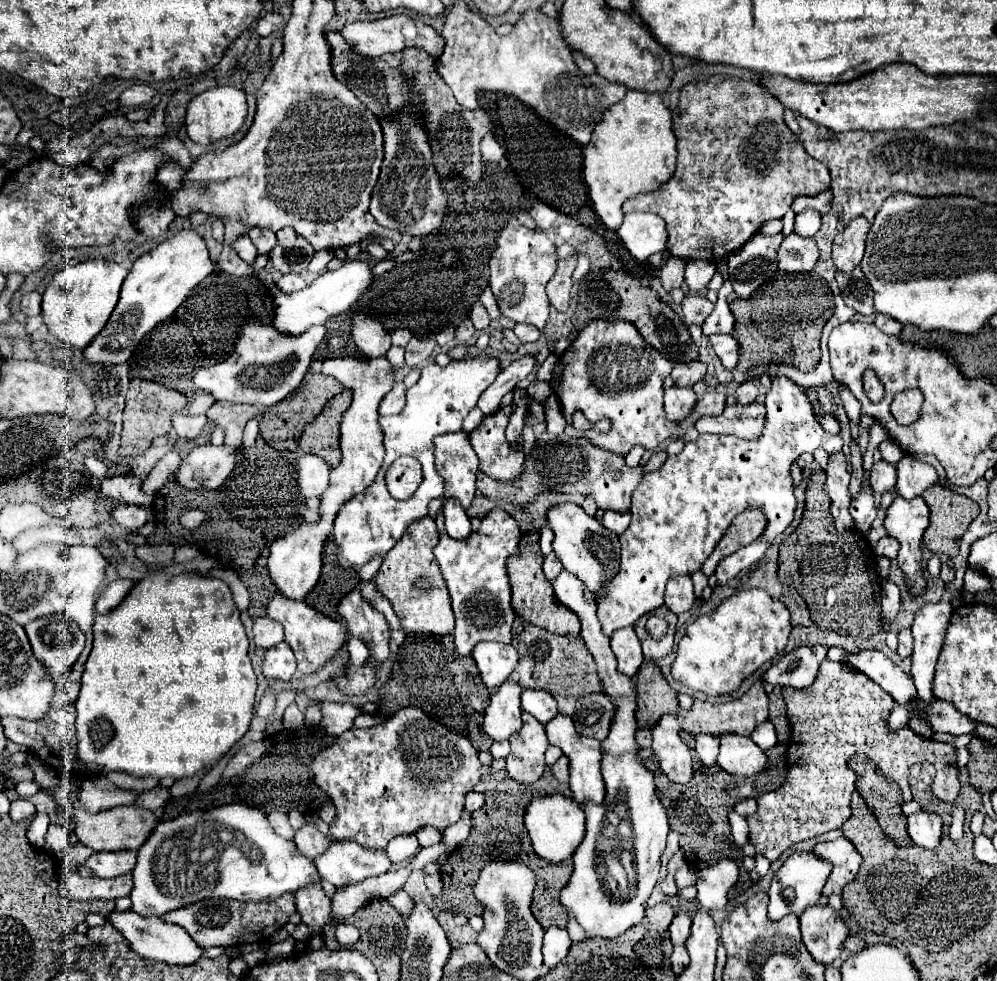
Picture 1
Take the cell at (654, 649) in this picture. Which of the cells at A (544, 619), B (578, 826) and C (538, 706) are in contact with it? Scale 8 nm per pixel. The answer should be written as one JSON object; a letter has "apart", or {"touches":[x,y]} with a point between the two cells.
{"A":"apart","B":"apart","C":"apart"}

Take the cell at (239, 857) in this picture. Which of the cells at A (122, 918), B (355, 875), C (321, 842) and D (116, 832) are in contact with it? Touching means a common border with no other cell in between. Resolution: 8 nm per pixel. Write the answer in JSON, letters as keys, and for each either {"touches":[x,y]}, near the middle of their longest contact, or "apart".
{"A":{"touches":[142,915]},"B":{"touches":[316,870]},"C":{"touches":[301,851]},"D":{"touches":[148,837]}}

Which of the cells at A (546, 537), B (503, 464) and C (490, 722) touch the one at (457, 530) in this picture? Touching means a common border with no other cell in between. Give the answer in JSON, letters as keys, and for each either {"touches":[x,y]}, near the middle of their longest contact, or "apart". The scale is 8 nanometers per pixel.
{"A":"apart","B":"apart","C":"apart"}

